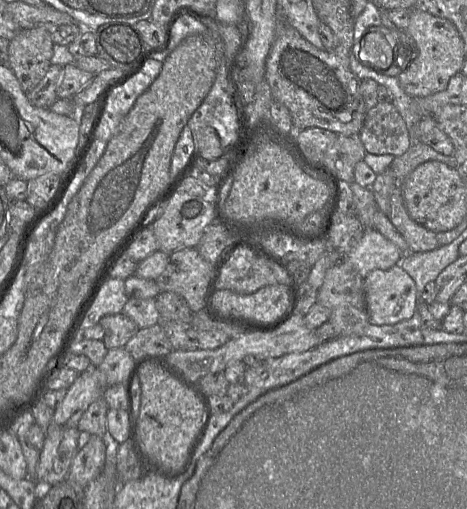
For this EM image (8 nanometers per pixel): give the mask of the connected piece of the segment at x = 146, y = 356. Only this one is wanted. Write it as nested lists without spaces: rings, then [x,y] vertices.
[[[159,324],[139,329],[124,348],[139,362],[166,356],[174,350],[163,327]]]

